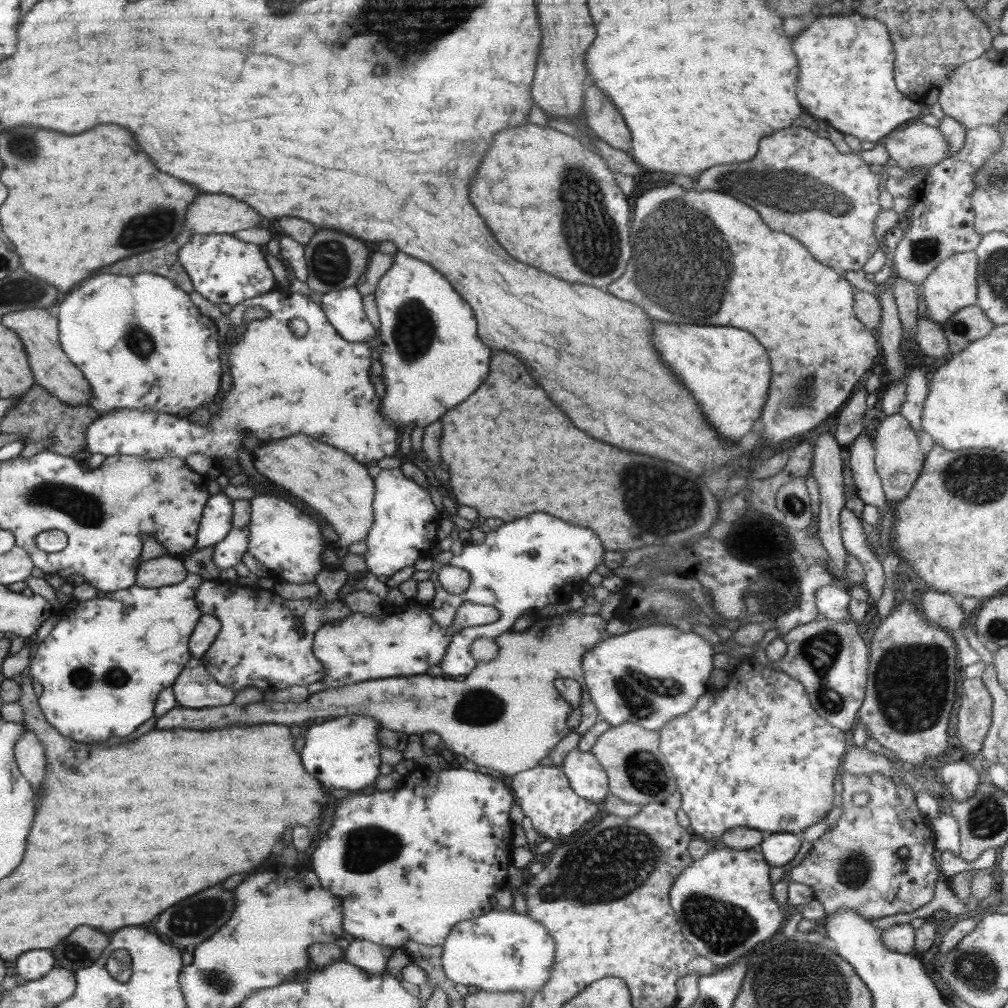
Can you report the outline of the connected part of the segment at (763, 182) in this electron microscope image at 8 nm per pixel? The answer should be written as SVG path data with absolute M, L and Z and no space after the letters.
M792 126L778 130L778 132L774 132L774 134L766 136L766 138L762 138L760 150L758 150L756 158L750 160L748 164L742 164L742 162L740 162L740 164L728 164L728 166L712 166L710 170L702 172L702 174L698 176L696 188L698 188L698 190L718 190L720 194L730 194L730 196L738 198L740 202L752 206L756 212L760 212L760 218L762 218L772 230L786 232L786 234L798 238L818 262L833 268L835 271L838 271L838 274L844 275L845 272L850 270L863 270L862 268L864 264L866 264L868 258L877 253L879 244L877 243L875 235L875 220L882 209L880 207L880 202L878 201L878 196L880 196L880 192L883 189L883 182L884 176L876 174L875 171L871 172L869 165L860 158L858 152L848 154L840 153L830 139L820 137L817 132L810 130L809 128Z

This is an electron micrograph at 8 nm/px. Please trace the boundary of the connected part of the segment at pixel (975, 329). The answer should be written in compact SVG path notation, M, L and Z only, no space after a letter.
M976 305L961 308L939 325L946 336L951 355L986 337L994 329L994 323Z

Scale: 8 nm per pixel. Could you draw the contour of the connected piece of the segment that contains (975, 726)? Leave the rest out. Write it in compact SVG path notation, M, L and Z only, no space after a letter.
M965 677L960 695L958 738L964 748L976 756L981 752L993 719L993 700L981 677Z

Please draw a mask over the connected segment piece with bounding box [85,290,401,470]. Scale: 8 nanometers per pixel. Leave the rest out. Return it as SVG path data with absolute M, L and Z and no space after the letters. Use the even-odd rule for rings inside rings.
M272 290L243 300L232 307L229 317L231 324L238 330L234 335L234 345L230 346L231 354L228 355L229 373L234 384L232 390L224 395L219 406L220 413L212 417L210 425L200 427L192 421L187 421L185 416L180 414L119 408L101 414L87 426L85 449L91 454L104 454L106 457L123 454L148 460L162 460L162 458L185 460L191 454L200 453L210 458L222 470L224 460L239 464L237 450L242 444L242 432L248 432L262 442L277 441L293 434L304 433L324 444L343 450L364 466L371 461L394 457L394 452L400 448L401 429L393 426L381 414L382 398L376 396L376 390L370 381L369 372L372 367L370 341L358 343L343 340L328 322L322 307L310 297L298 292ZM253 306L260 306L270 314L262 319L244 322L244 311ZM292 318L302 318L307 322L306 336L300 338L290 330L288 322Z

